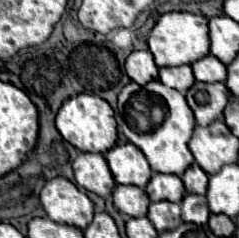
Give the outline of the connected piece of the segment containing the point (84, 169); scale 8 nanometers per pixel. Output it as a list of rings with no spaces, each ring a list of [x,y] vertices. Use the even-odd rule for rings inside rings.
[[[80,153],[74,163],[74,177],[76,177],[76,185],[92,191],[100,197],[108,197],[114,189],[114,179],[112,173],[108,169],[108,163],[104,159],[104,155],[100,153]]]

